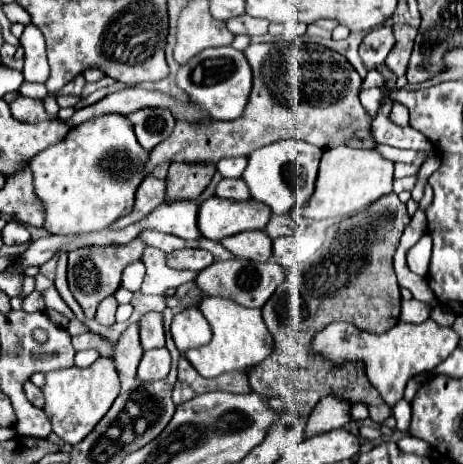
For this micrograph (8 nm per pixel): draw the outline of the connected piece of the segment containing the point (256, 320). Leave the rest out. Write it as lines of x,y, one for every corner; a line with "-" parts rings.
203,297
199,311
213,329
213,339
201,349
189,349
183,355
203,377
217,377
235,369
249,369
259,365
273,351
273,339
263,323
261,309
247,309
225,297

